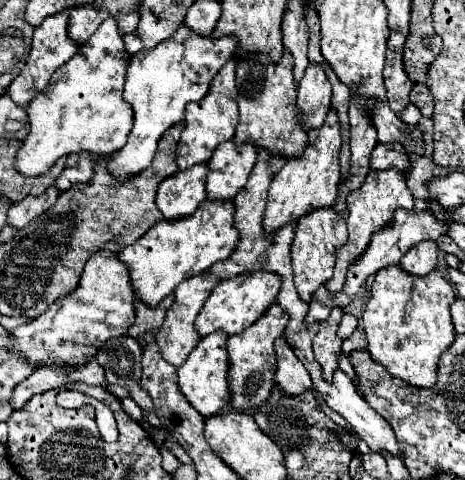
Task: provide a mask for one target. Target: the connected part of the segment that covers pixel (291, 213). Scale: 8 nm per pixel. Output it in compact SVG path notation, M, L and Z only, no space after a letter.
M330 110L324 124L318 130L308 132L308 146L306 146L304 156L300 156L298 160L288 160L284 168L272 178L264 222L262 222L262 228L268 236L278 232L286 224L298 222L302 216L306 216L312 210L328 208L334 204L338 182L342 178L340 166L336 166L340 144L342 144L342 138L340 138L338 116L334 110Z

